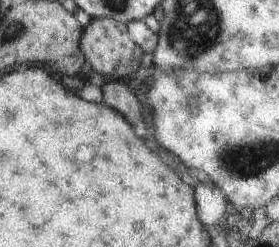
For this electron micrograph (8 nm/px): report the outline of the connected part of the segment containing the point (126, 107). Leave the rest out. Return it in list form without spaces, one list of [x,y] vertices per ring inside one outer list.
[[[105,80],[99,86],[103,92],[101,104],[117,110],[119,114],[123,114],[131,124],[139,122],[141,109],[144,108],[139,104],[139,100],[135,97],[135,93],[131,92],[126,84],[117,82],[117,80]]]

